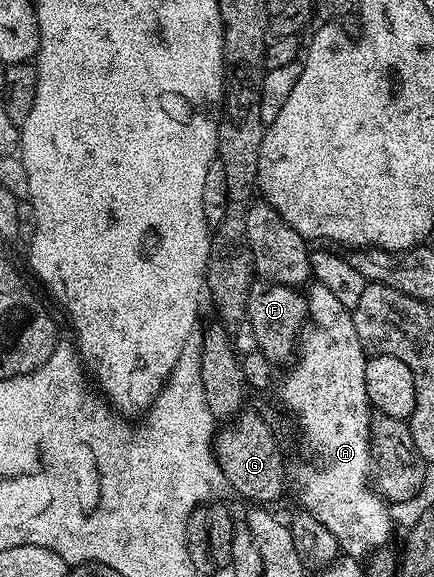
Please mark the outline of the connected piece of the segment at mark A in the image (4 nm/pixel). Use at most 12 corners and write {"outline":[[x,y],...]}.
{"outline":[[306,290],[278,382],[312,461],[298,508],[363,559],[391,537],[375,492],[368,354],[351,310]]}

